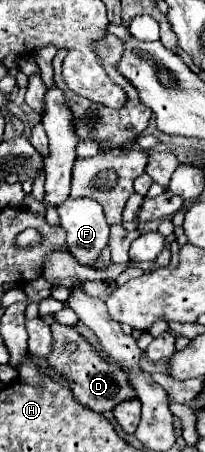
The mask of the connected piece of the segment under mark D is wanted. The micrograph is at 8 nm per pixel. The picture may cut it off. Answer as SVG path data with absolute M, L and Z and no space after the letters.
M42 315L42 319L50 325L52 337L54 337L52 355L48 355L46 361L56 371L56 375L68 381L70 391L74 393L74 399L80 405L86 405L90 411L96 411L96 413L106 413L106 411L114 411L114 407L124 401L136 399L136 391L130 383L130 377L122 367L98 355L98 351L72 325L62 325L54 321L52 315Z

